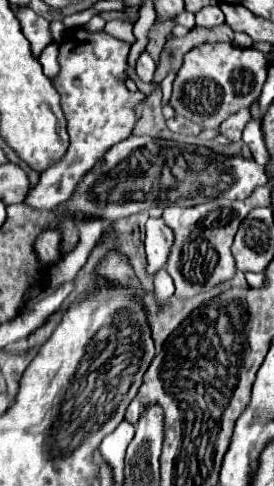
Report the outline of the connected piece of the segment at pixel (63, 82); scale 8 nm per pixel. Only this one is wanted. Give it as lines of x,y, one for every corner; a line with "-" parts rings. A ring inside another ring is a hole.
85,27
67,29
67,37
59,45
59,75
51,81
61,95
61,109
67,119
71,145
63,159
44,171
39,182
27,193
23,201
27,207
49,211
63,199
69,199
81,175
85,175
115,143
131,135
137,123
135,107
145,101
145,93
133,93
125,87
129,47
127,41
105,31
91,33

